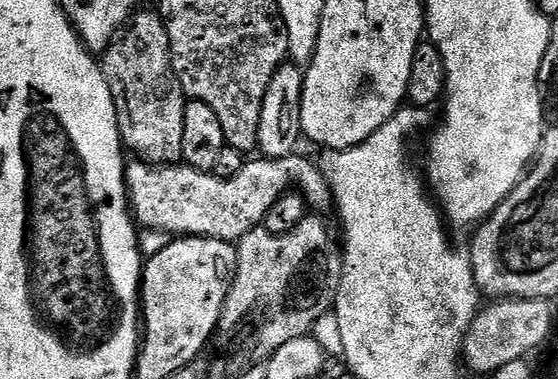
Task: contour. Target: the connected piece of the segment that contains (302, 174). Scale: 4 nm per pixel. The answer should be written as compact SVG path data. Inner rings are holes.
M299 154L280 156L277 158L257 158L251 164L246 164L235 176L218 176L209 172L201 172L187 166L185 163L151 166L146 162L127 163L126 190L128 204L132 215L143 229L155 228L158 232L171 232L174 238L184 236L207 236L213 240L228 240L237 242L244 234L259 227L265 221L268 210L278 203L278 197L285 196L291 190L297 190L307 205L314 210L331 207L332 193L330 184L322 177L321 167L310 160L305 160Z

